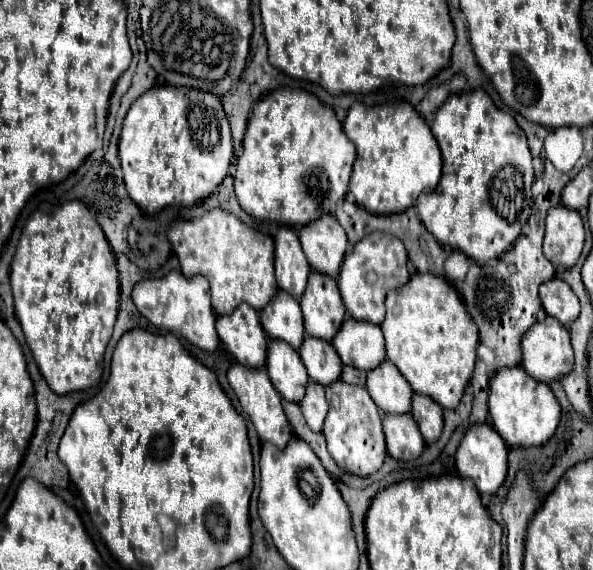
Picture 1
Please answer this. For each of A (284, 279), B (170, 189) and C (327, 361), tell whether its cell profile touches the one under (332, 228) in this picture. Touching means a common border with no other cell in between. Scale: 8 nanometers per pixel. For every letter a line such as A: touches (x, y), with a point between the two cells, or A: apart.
A: touches (303, 252)
B: apart
C: apart

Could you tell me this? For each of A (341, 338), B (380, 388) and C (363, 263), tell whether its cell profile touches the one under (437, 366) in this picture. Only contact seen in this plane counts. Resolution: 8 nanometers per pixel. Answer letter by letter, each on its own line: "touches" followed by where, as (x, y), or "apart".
A: touches (384, 341)
B: touches (401, 374)
C: touches (406, 283)

